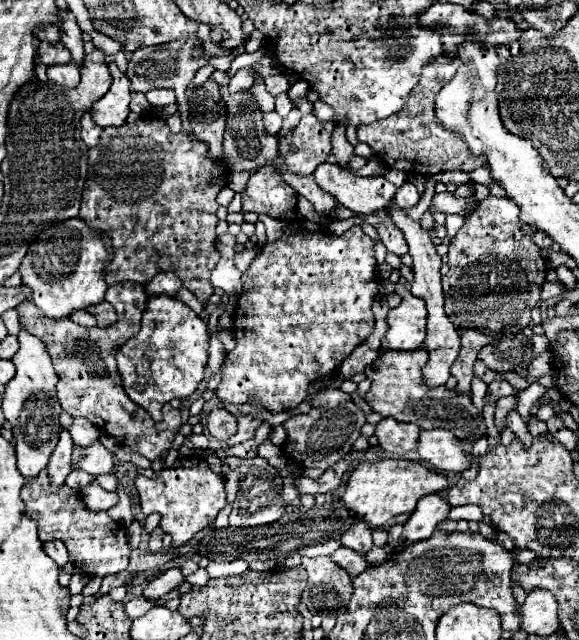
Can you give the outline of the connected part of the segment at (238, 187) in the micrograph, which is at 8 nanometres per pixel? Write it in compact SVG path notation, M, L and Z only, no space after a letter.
M233 172L228 178L227 186L231 188L234 192L242 194L246 188L246 183L248 179L255 173L252 172Z

